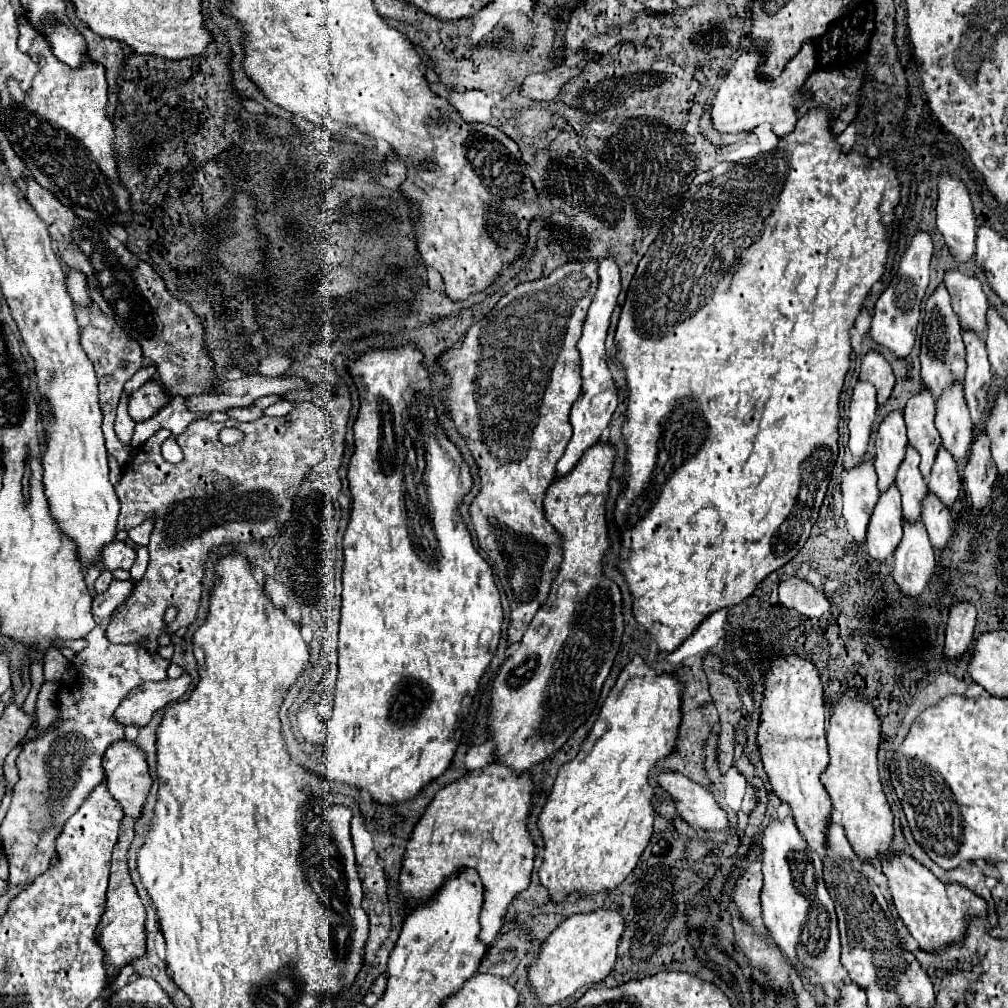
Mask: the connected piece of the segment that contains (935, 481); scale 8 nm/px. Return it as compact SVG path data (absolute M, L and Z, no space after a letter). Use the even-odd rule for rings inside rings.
M939 448L937 452L937 460L929 476L929 490L935 496L939 496L947 508L951 508L959 496L959 490L961 490L959 468L953 456L945 448Z

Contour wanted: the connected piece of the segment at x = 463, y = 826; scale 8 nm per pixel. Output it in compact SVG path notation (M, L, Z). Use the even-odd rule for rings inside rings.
M493 760L485 768L471 770L439 790L417 822L403 858L399 888L409 900L407 912L419 900L431 898L455 870L461 870L463 866L475 868L485 886L479 938L491 944L503 926L511 900L529 886L533 872L537 848L531 842L531 832L527 828L533 788L531 772L519 774Z

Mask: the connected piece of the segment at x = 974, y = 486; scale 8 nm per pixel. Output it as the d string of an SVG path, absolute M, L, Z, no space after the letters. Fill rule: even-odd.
M985 432L977 434L971 444L971 458L965 466L963 482L971 498L973 510L983 510L993 494L993 484L997 480L997 468L991 458L989 438Z

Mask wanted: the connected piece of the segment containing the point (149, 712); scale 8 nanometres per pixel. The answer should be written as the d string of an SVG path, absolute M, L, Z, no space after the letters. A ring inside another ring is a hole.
M187 672L179 678L167 678L163 682L145 682L143 686L127 694L127 698L115 710L115 718L125 726L129 724L145 726L159 708L179 700L189 690L189 686L191 676Z

